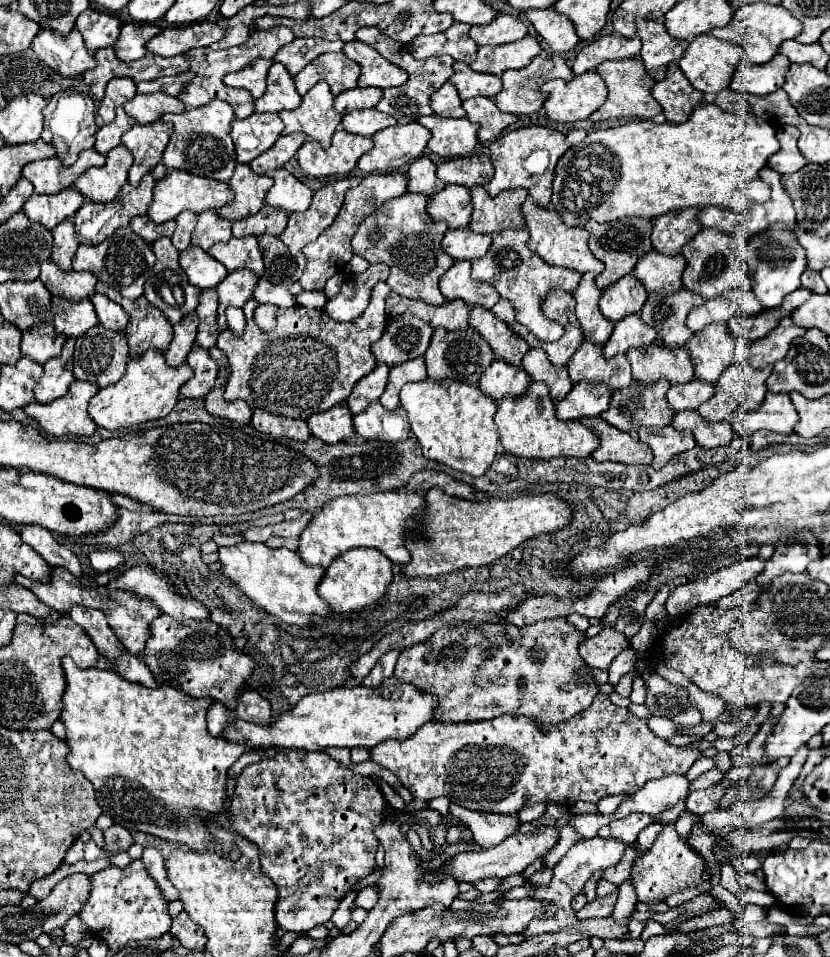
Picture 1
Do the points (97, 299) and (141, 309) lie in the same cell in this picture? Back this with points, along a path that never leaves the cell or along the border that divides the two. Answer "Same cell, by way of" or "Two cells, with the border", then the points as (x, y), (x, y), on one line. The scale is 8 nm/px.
Two cells, with the border (96, 292), (107, 295), (112, 301), (119, 303), (124, 308), (124, 311), (129, 315), (129, 323), (124, 331)

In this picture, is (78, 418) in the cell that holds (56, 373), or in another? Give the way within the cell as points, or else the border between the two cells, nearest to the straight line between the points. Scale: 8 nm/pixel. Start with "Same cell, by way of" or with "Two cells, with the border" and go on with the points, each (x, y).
Two cells, with the border (35, 400), (38, 403), (44, 404), (54, 401), (58, 397), (63, 397), (75, 379)

